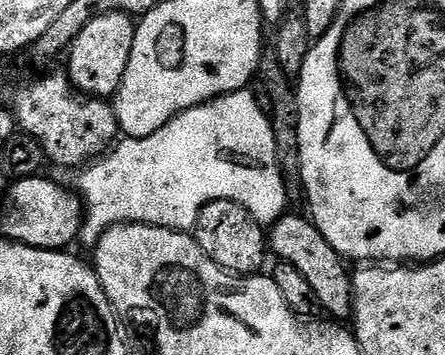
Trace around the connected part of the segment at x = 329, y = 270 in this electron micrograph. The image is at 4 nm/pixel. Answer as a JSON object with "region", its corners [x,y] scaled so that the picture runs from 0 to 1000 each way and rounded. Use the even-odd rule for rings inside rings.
{"region":[[[638,603],[634,617],[607,631],[604,639],[604,707],[620,732],[658,746],[672,769],[683,772],[685,792],[712,823],[712,848],[721,848],[726,876],[737,890],[762,904],[780,904],[793,887],[793,845],[789,839],[789,777],[780,763],[782,744],[769,718],[760,718],[730,679],[730,668],[708,642],[697,614],[672,606]],[[755,887],[755,890],[753,890]],[[780,899],[780,901],[771,901]]]}

